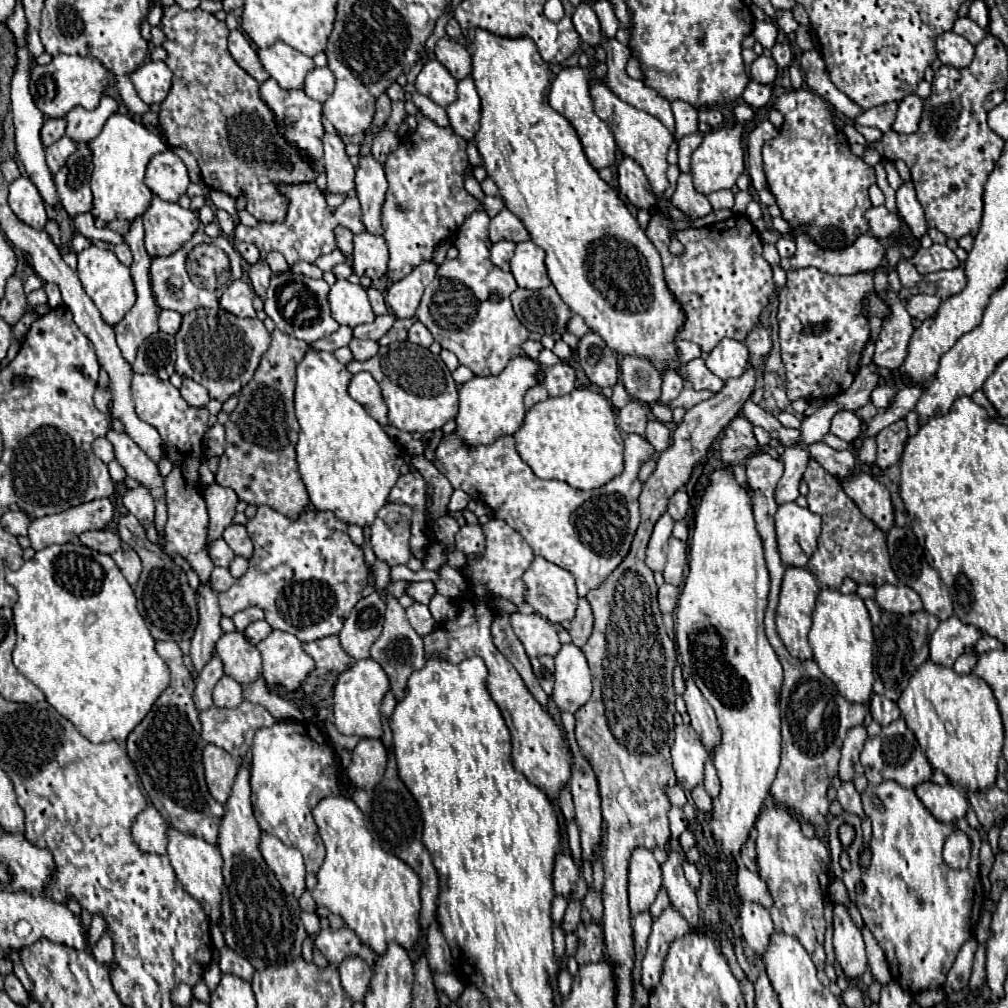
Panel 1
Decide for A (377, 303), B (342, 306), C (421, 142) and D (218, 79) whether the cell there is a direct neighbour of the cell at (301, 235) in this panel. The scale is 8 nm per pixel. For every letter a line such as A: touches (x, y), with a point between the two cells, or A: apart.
A: apart
B: apart
C: apart
D: touches (285, 199)

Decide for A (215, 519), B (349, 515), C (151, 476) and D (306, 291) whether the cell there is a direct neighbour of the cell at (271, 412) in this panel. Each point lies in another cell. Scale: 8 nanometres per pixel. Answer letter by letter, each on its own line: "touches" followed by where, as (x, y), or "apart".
A: touches (229, 489)
B: touches (299, 429)
C: apart
D: touches (292, 335)

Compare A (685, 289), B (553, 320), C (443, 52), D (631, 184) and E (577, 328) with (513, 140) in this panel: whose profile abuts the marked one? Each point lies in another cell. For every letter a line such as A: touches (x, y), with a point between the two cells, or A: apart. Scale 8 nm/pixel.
A: touches (666, 281)
B: touches (562, 298)
C: touches (471, 60)
D: touches (621, 195)
E: touches (583, 319)

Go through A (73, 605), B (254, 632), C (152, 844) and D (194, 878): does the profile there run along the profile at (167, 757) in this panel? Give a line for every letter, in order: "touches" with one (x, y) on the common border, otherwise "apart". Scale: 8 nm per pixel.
A: touches (158, 695)
B: apart
C: touches (160, 813)
D: touches (194, 836)

